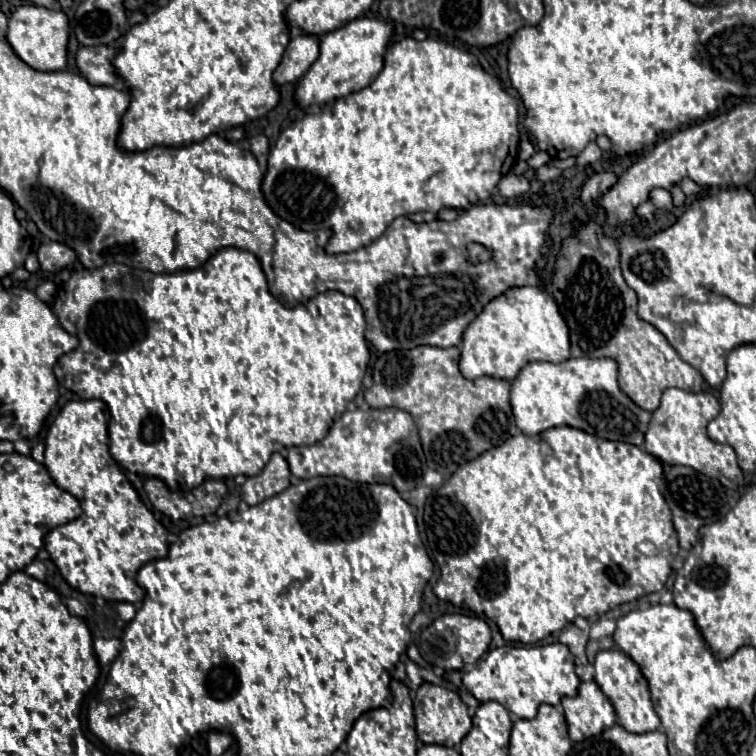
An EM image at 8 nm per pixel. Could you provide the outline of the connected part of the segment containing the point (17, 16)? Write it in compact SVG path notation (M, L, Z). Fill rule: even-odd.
M19 6L11 18L7 28L7 42L15 50L15 54L35 70L53 72L63 70L67 66L67 46L69 46L69 20L59 10L47 10L43 6Z

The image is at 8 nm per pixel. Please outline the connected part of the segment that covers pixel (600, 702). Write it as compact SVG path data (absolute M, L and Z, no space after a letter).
M581 682L577 696L563 698L561 706L565 710L573 742L597 736L615 724L613 704L595 682Z

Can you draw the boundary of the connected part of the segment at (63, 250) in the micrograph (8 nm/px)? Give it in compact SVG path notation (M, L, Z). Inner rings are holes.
M61 242L41 244L37 250L37 256L39 256L39 266L45 272L59 272L61 268L69 266L77 258L77 254Z

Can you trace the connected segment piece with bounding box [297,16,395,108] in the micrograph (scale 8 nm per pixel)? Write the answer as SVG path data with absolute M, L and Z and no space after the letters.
M359 16L341 28L325 34L321 38L321 54L309 72L301 78L297 86L297 100L301 106L325 104L329 100L347 96L349 92L357 92L369 86L381 72L381 64L385 62L387 46L395 34L395 26L389 20Z

